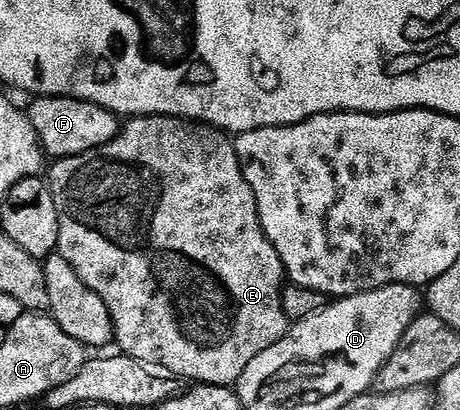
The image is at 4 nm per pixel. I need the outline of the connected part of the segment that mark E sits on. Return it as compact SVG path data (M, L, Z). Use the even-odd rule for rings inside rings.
M142 115L130 118L122 126L121 133L107 145L82 155L56 160L52 165L53 168L48 168L49 175L47 171L47 182L51 197L55 197L55 213L59 213L57 251L65 258L67 265L75 269L87 289L94 291L103 301L113 322L113 339L121 346L118 347L120 354L135 361L163 365L163 369L171 369L171 373L193 385L206 383L233 387L243 377L243 369L247 369L247 365L251 365L251 361L255 361L263 349L271 349L271 345L285 336L287 320L281 307L283 284L287 279L285 266L275 245L271 245L263 233L255 193L251 193L251 185L247 185L243 177L234 140L226 132L171 115Z

